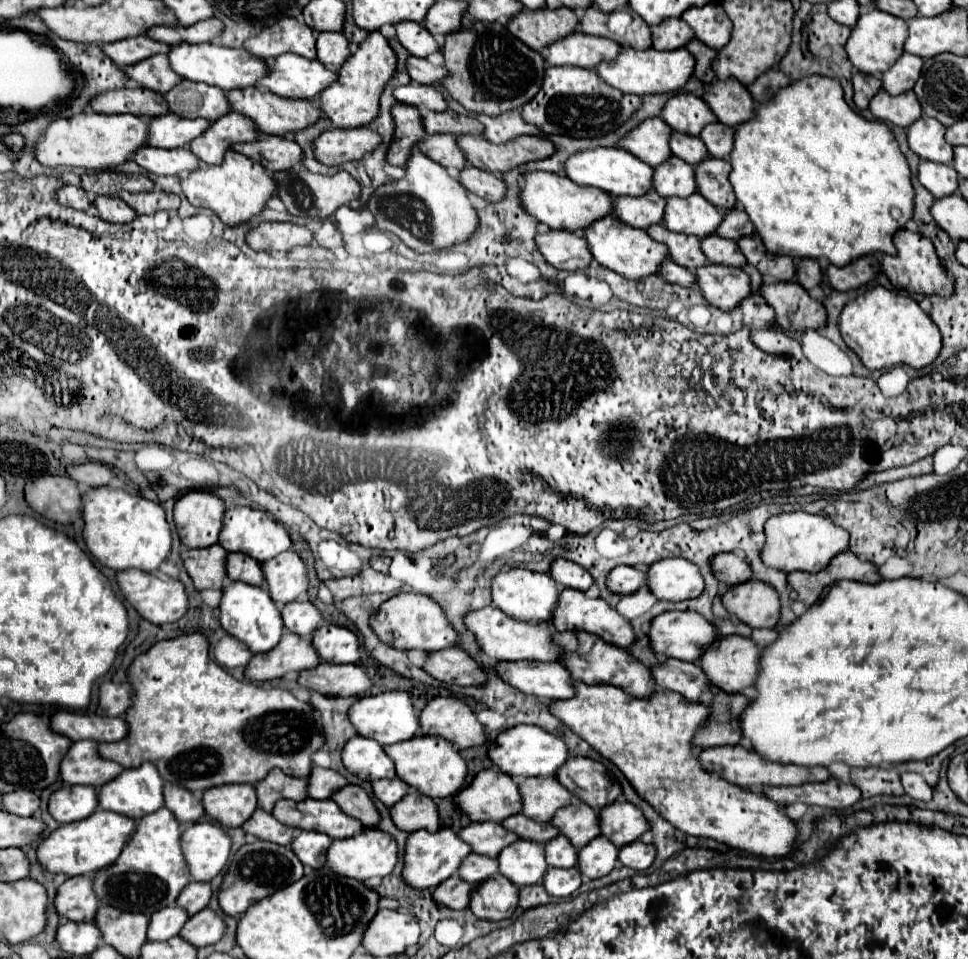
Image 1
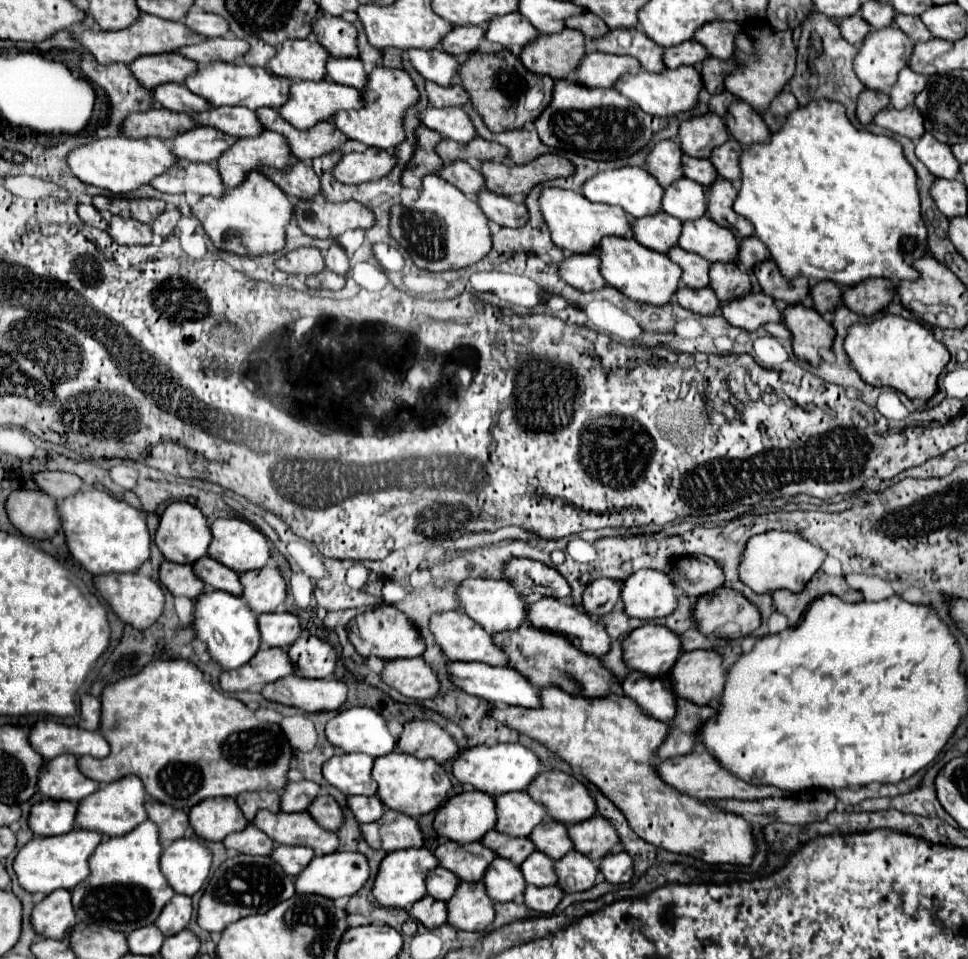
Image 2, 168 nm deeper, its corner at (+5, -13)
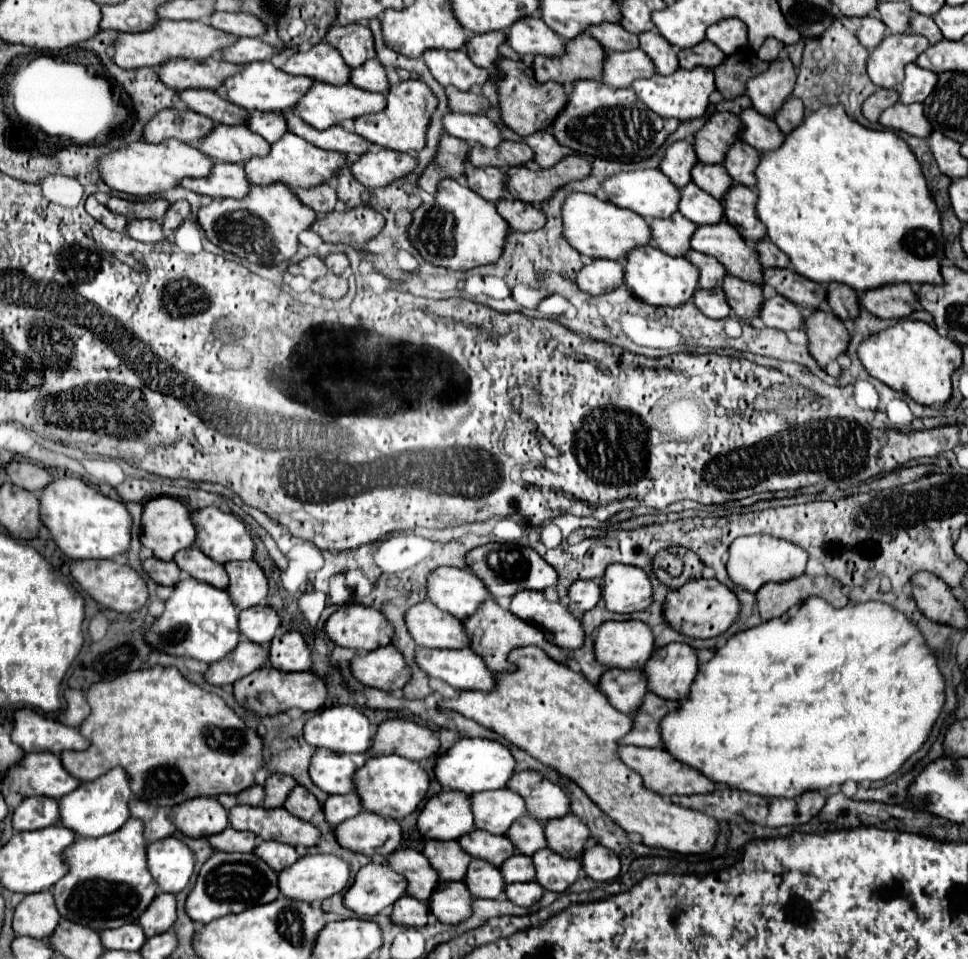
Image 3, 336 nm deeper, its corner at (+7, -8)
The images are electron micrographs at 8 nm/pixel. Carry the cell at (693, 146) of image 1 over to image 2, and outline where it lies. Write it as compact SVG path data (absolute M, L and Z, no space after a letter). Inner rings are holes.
M682 156L682 166L684 166L684 176L702 184L704 188L710 188L714 178L718 178L716 168L710 160L706 158L692 158L692 156Z

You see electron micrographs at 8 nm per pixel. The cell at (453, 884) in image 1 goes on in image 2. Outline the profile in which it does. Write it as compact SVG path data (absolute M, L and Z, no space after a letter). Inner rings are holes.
M424 896L422 900L414 902L412 908L408 910L408 916L428 930L434 930L446 922L446 902L434 900L430 896Z

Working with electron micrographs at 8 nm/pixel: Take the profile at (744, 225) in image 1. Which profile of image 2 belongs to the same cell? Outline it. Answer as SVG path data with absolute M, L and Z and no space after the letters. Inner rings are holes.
M750 236L744 240L744 244L740 246L740 258L738 264L744 266L746 270L752 270L754 264L760 264L762 260L768 260L770 252L768 248L758 240L758 236Z

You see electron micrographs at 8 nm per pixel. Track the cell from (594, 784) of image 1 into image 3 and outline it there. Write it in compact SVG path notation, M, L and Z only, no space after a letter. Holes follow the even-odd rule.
M516 771L508 787L528 803L528 813L540 821L558 819L570 813L568 793L538 771Z

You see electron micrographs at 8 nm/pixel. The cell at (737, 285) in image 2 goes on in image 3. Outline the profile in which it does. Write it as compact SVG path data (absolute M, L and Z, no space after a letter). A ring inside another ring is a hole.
M726 275L724 283L722 283L724 295L728 305L744 319L744 321L752 321L758 311L760 311L760 303L762 303L762 287L756 283L748 283L742 279L736 279L734 275Z

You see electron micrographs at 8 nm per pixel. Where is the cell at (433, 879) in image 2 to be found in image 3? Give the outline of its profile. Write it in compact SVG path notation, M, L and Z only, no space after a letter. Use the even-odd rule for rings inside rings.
M414 849L394 851L388 857L388 865L408 879L408 893L416 899L428 901L440 881L438 871L430 865L430 861Z

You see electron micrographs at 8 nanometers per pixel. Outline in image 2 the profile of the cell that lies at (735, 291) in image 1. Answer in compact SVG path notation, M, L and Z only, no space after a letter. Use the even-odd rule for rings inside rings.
M758 292L758 294L748 294L742 300L732 300L728 304L722 304L722 316L738 328L744 330L758 330L760 326L768 322L782 322L784 316L776 308L774 298Z

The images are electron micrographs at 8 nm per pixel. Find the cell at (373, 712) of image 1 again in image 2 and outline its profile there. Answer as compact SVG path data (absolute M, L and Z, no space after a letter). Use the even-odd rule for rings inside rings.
M348 708L326 724L326 738L340 752L364 752L372 758L396 750L396 738L388 732L386 720L372 708Z

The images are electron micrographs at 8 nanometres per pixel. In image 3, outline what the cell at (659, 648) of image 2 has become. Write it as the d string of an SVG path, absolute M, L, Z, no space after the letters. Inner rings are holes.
M608 621L598 629L596 659L606 667L644 669L654 649L656 637L642 621Z

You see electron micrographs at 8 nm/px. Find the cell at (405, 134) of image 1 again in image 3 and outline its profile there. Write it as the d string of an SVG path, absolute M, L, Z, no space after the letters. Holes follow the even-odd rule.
M442 133L438 151L436 151L432 163L428 163L428 167L424 169L424 173L418 179L420 189L424 189L428 193L436 193L440 179L462 177L466 153L468 153L468 143L464 143L462 139L456 139L448 133Z

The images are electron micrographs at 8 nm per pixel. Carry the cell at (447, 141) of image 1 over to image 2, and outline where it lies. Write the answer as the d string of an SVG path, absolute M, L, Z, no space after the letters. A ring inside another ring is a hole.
M452 162L446 164L438 176L442 176L444 180L448 180L450 184L454 184L458 190L462 190L468 196L476 196L478 192L484 190L484 176L480 170L472 168L468 162Z

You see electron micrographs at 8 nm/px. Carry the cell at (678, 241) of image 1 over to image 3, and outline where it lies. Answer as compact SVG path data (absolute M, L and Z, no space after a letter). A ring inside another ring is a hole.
M688 251L684 255L694 267L698 267L700 271L700 279L698 279L698 285L702 289L714 289L714 287L720 287L724 275L726 275L726 269L724 265L720 265L714 257L708 257L704 253L698 253L698 251Z

